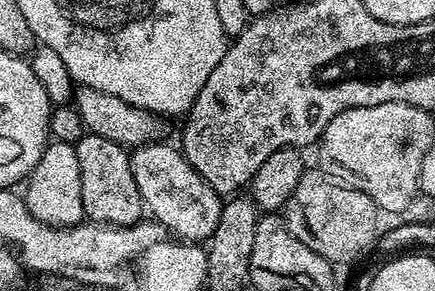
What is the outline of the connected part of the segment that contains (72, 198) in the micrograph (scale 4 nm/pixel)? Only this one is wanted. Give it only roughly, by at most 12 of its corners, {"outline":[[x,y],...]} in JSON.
{"outline":[[75,143],[45,147],[25,206],[55,228],[85,219]]}

